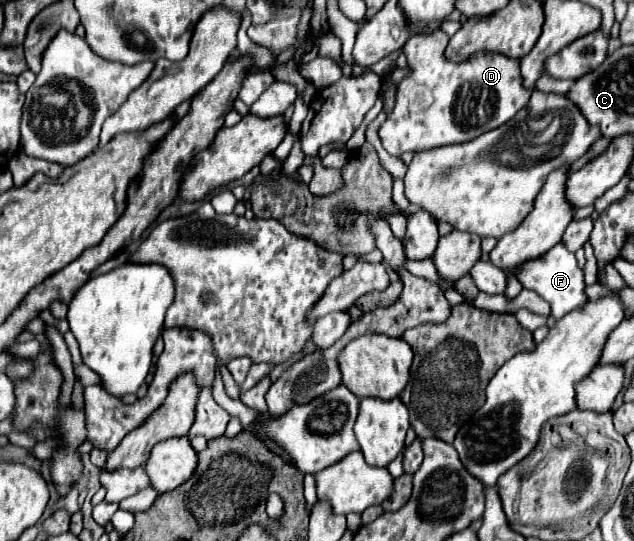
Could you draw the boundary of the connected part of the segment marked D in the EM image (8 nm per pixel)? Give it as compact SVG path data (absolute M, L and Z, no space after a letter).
M437 30L431 36L421 36L421 38L415 36L403 46L403 54L407 56L409 74L397 84L395 108L391 110L391 114L387 114L387 120L379 128L381 144L391 156L401 156L403 152L409 152L409 150L417 152L425 148L469 142L509 122L521 108L527 106L531 98L531 90L523 86L519 60L481 50L469 56L469 60L465 62L449 62L445 58L447 44L449 44L449 36L443 30Z

